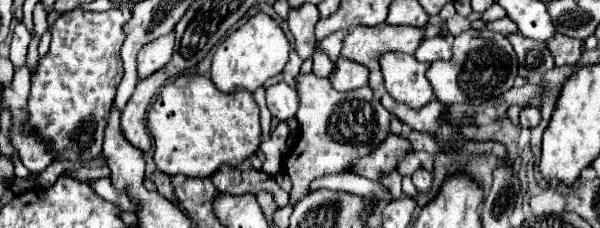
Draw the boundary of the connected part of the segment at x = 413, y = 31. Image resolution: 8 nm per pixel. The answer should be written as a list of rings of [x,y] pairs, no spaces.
[[[379,25],[379,27],[353,27],[345,39],[343,39],[343,47],[341,47],[341,57],[349,59],[349,61],[355,61],[355,63],[361,63],[365,65],[371,75],[369,75],[369,85],[371,87],[377,87],[377,85],[383,85],[383,77],[381,77],[381,67],[379,67],[379,57],[387,51],[403,51],[403,53],[413,53],[421,39],[425,37],[425,29],[423,27],[409,27],[409,25],[403,25],[403,27],[395,27],[395,25]]]

